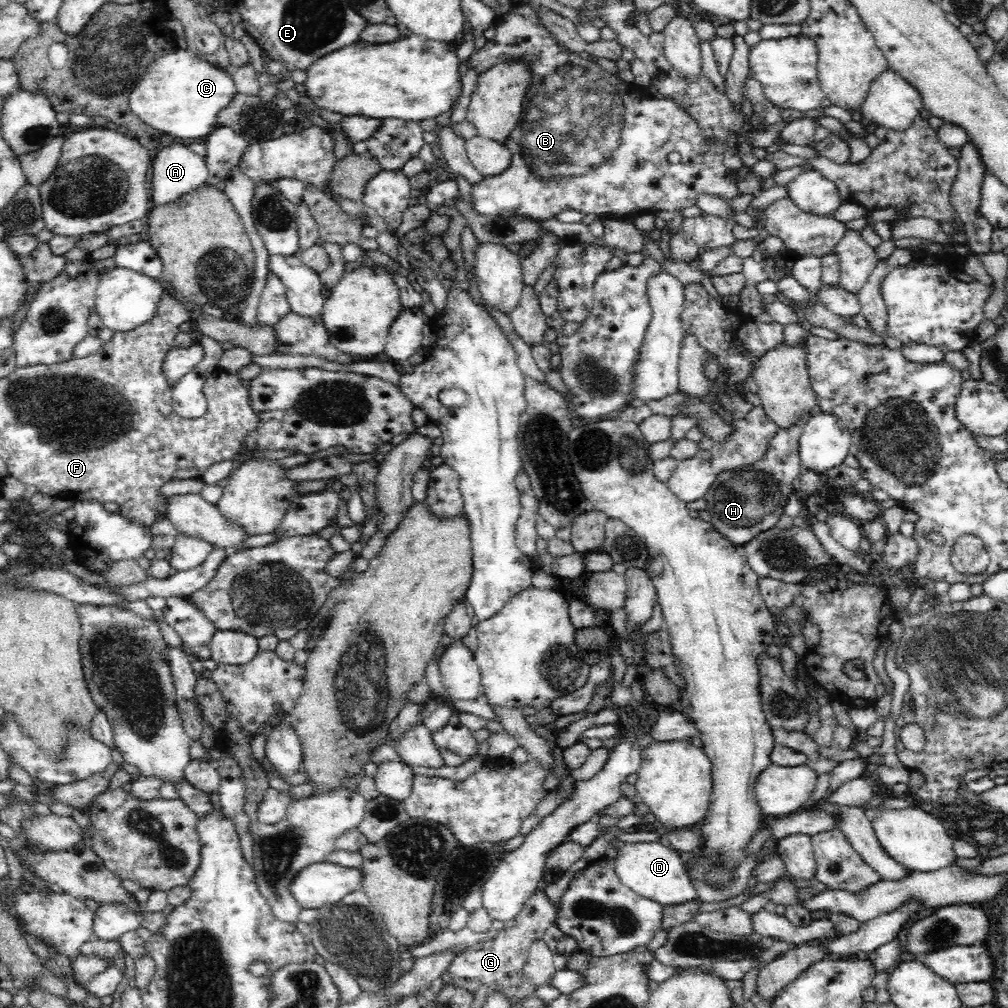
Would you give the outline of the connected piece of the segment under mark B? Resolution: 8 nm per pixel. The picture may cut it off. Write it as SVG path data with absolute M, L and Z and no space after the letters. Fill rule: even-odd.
M530 5L512 6L512 8L503 15L495 19L495 35L492 39L488 39L483 48L473 52L466 60L469 70L475 70L479 75L487 70L488 67L494 66L502 59L510 59L516 55L528 57L534 61L534 78L536 78L537 87L531 90L531 94L527 99L524 109L524 116L520 121L520 125L516 126L506 139L505 145L509 147L513 154L512 161L500 174L494 177L486 177L482 182L472 184L471 195L473 196L474 211L478 214L502 214L502 216L520 216L516 219L526 219L530 216L538 222L555 218L564 210L578 210L582 214L596 214L601 220L606 216L622 216L622 214L632 215L644 212L657 212L661 210L669 210L680 212L684 208L694 206L700 194L710 194L720 198L736 198L739 196L738 183L736 183L736 174L738 170L728 169L722 163L722 156L719 154L707 154L705 152L705 144L702 136L699 136L698 125L683 110L678 108L674 102L667 101L665 98L653 99L647 94L642 96L640 86L635 82L628 83L624 81L618 74L611 74L602 69L600 65L593 64L591 54L586 51L575 53L567 49L556 37L550 29L544 27L542 19L538 17L538 9ZM670 152L678 152L680 154L680 162L670 162L668 156Z

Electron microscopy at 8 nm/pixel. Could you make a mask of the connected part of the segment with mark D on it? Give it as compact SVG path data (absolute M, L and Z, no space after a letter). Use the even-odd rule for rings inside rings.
M664 842L626 843L618 849L615 872L623 886L644 898L659 902L664 907L684 904L690 900L699 900L698 892L694 889L685 870L685 858L686 856L667 847Z

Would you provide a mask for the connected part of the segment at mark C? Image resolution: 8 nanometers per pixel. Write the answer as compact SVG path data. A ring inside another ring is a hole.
M178 49L148 65L130 94L130 108L152 128L176 138L192 140L204 138L218 127L219 112L232 102L237 93L228 71L208 63L188 49Z

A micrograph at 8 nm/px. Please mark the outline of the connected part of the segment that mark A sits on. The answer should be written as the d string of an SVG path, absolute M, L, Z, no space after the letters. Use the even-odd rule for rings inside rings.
M172 144L168 148L162 148L153 157L152 170L152 206L176 202L182 194L188 194L206 183L209 177L205 157L197 155L184 144Z

